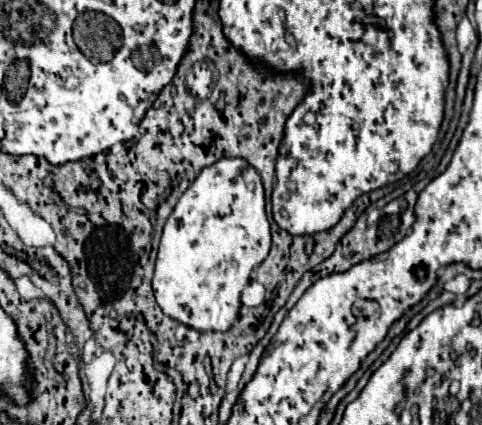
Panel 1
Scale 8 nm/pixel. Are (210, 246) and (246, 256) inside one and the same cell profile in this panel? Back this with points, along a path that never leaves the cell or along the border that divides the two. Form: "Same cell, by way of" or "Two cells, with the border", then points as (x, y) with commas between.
Same cell, by way of (238, 253)

